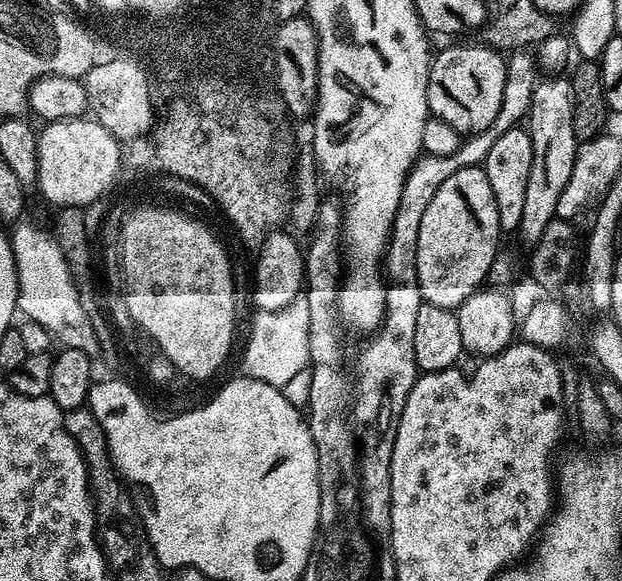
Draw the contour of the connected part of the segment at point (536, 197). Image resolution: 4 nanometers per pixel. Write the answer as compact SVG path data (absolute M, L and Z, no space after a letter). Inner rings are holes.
M551 76L540 79L539 84L533 90L533 102L531 110L525 120L525 127L531 133L533 142L533 166L529 166L529 183L525 186L525 206L521 213L521 222L517 229L518 235L523 235L528 240L528 245L535 245L541 238L541 233L545 231L545 226L549 226L551 220L556 219L555 211L557 202L560 201L561 194L565 191L565 186L572 177L575 155L578 152L580 140L573 134L573 86L570 79L564 76Z

